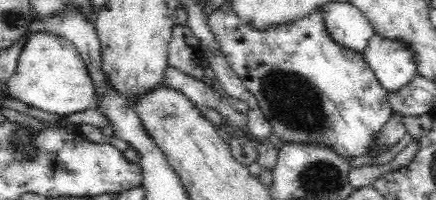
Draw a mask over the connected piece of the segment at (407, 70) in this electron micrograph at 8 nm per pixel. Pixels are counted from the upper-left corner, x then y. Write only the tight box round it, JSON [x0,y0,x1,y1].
[362,31,418,92]

